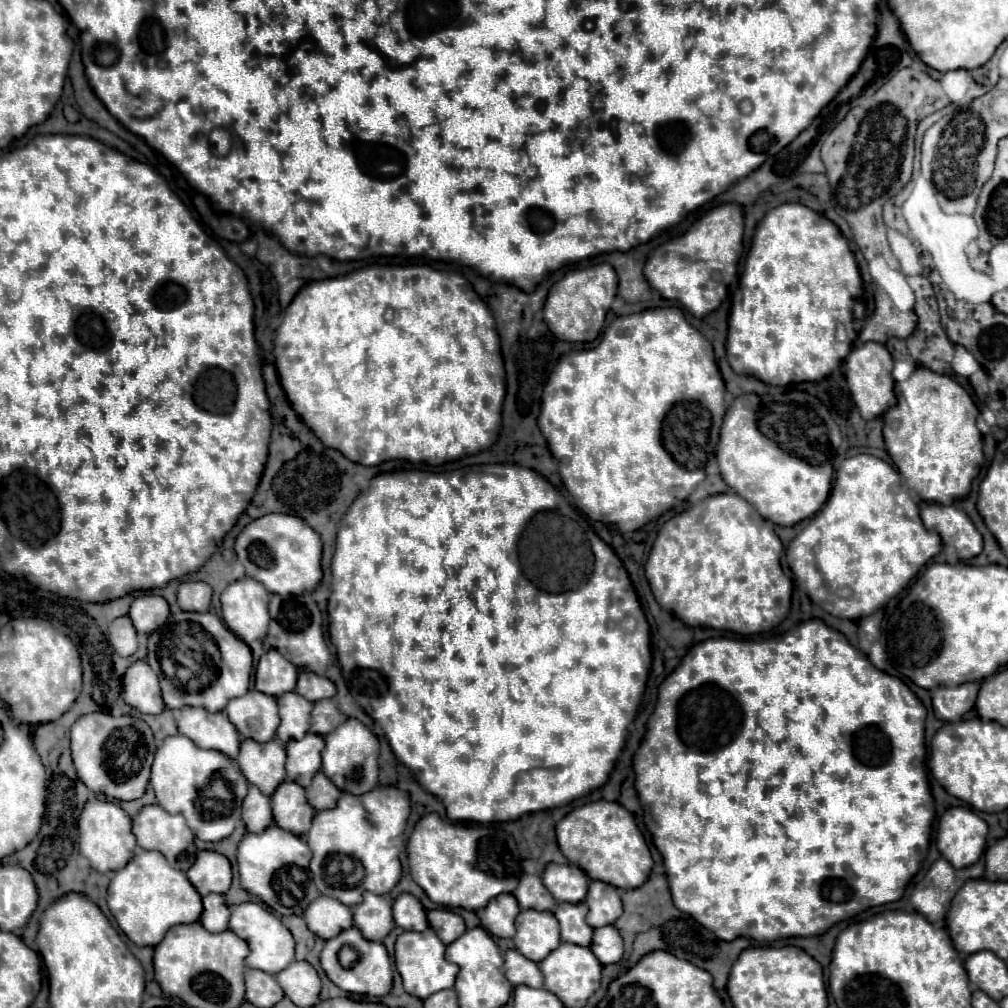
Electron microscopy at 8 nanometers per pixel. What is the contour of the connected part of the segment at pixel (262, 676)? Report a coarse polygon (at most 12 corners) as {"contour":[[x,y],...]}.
{"contour":[[276,649],[256,667],[256,689],[294,691],[298,669]]}

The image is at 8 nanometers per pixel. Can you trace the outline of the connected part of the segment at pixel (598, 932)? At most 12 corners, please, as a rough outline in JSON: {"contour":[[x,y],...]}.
{"contour":[[614,925],[594,929],[590,949],[602,965],[618,963],[624,943]]}

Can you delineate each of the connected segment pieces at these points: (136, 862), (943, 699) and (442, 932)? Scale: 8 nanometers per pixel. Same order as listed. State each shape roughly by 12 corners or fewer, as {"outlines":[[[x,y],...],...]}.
{"outlines":[[[138,851],[108,907],[138,945],[200,919],[198,893],[156,851]],[[980,683],[932,691],[934,715],[960,721],[974,707]],[[444,909],[428,911],[428,923],[450,945],[466,931],[464,919]]]}

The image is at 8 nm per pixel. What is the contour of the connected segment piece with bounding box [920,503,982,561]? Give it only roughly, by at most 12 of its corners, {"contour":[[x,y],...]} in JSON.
{"contour":[[926,503],[924,527],[962,561],[982,551],[982,535],[962,509]]}

